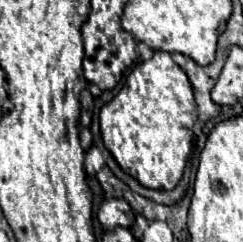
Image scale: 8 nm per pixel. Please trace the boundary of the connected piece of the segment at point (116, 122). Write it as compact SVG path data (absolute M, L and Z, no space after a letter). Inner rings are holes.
M155 52L151 60L139 62L127 76L121 92L101 108L101 136L121 170L145 188L173 190L183 176L193 144L195 100L187 74L167 52Z

